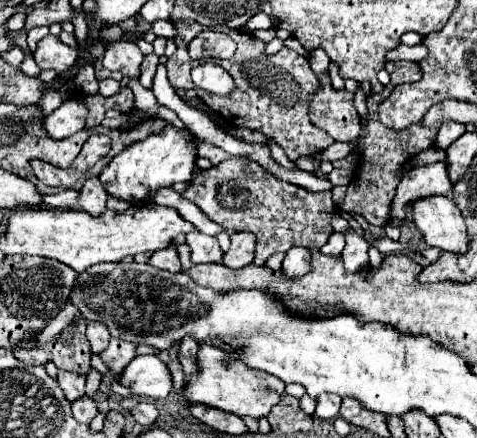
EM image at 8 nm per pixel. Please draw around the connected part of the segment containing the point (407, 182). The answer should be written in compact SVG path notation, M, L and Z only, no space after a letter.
M445 159L431 165L409 169L407 175L399 181L397 195L393 197L393 205L389 211L393 217L393 225L401 225L401 221L405 219L405 205L429 195L451 197L451 187L453 183L447 177Z

